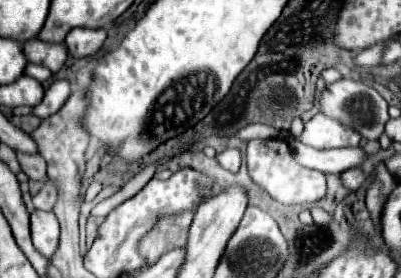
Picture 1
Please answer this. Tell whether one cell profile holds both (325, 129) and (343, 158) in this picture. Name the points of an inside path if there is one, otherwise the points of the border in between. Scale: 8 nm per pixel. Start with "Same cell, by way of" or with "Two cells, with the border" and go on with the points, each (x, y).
Two cells, with the border (302, 142), (306, 146), (316, 147), (318, 150), (329, 150), (334, 148), (349, 148), (359, 146)

